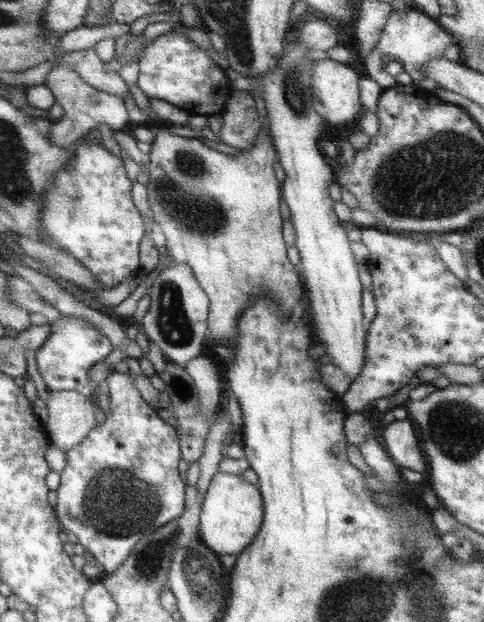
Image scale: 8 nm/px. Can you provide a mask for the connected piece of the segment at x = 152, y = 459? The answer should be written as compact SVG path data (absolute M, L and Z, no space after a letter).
M117 372L106 377L109 388L109 412L101 424L89 430L82 443L65 454L65 468L61 470L54 506L63 531L72 532L77 542L103 567L103 575L111 574L123 564L135 543L159 526L170 524L184 510L184 483L177 472L180 460L178 437L173 426L167 424L145 403L130 380L130 372Z

